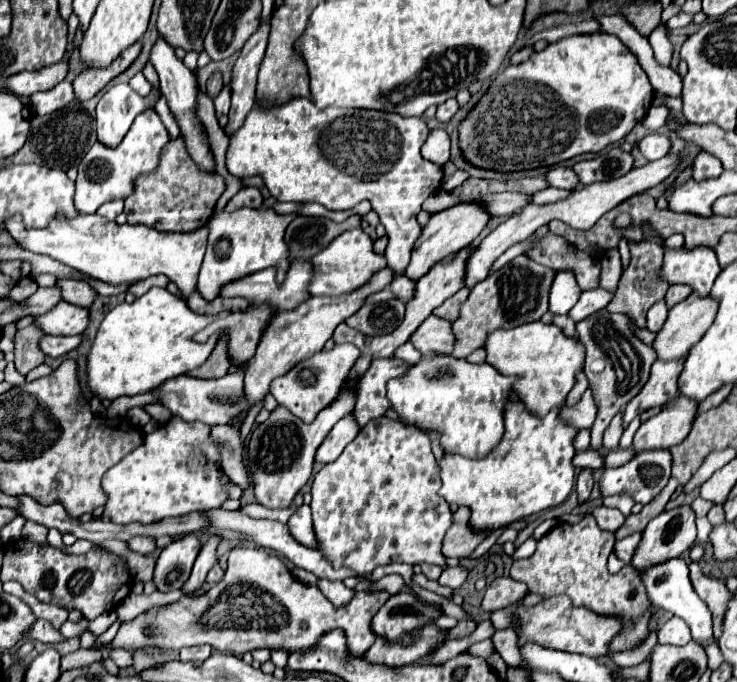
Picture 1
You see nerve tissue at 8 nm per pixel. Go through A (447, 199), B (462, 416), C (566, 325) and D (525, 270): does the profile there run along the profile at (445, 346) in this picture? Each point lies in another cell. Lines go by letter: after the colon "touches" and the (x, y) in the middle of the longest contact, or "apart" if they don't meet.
A: apart
B: touches (437, 352)
C: apart
D: touches (453, 337)

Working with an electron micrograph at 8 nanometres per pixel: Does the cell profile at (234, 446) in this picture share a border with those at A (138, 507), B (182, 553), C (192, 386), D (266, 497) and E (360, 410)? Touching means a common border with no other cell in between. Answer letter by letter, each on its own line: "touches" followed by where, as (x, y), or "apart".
A: touches (220, 455)
B: apart
C: touches (222, 424)
D: touches (248, 468)
E: apart

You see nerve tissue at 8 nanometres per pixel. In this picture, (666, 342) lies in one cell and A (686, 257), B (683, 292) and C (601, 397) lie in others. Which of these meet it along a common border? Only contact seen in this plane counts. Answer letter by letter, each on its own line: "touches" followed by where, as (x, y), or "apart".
A: touches (698, 294)
B: touches (681, 301)
C: touches (655, 351)

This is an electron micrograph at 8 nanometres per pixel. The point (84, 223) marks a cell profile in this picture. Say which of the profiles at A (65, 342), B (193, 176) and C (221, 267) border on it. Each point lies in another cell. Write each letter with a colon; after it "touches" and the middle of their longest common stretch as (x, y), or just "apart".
A: apart
B: touches (165, 232)
C: touches (203, 257)

